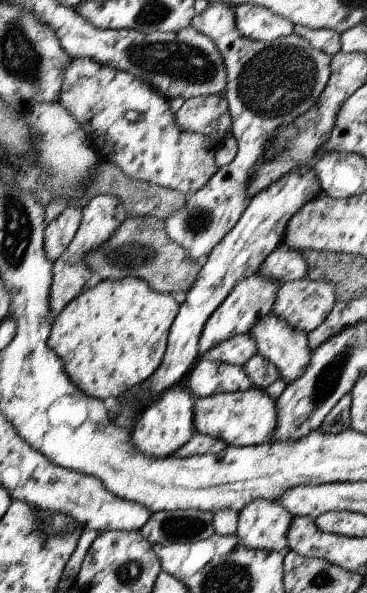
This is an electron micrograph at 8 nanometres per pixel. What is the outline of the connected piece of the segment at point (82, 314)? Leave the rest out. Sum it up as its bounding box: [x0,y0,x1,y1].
[47,278,179,404]

